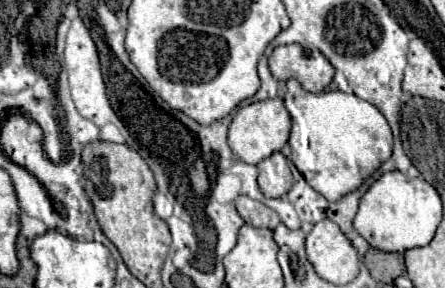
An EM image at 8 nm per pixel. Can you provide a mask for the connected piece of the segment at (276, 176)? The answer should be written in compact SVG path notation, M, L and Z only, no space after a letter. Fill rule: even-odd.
M281 152L271 154L269 158L257 164L259 170L259 188L267 198L279 198L287 194L293 184L293 174L289 170L287 158Z

